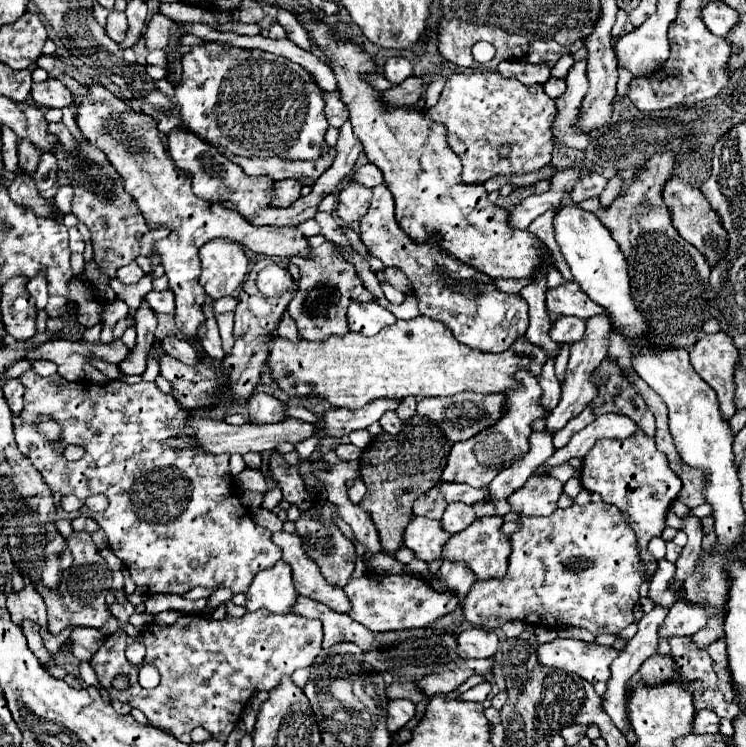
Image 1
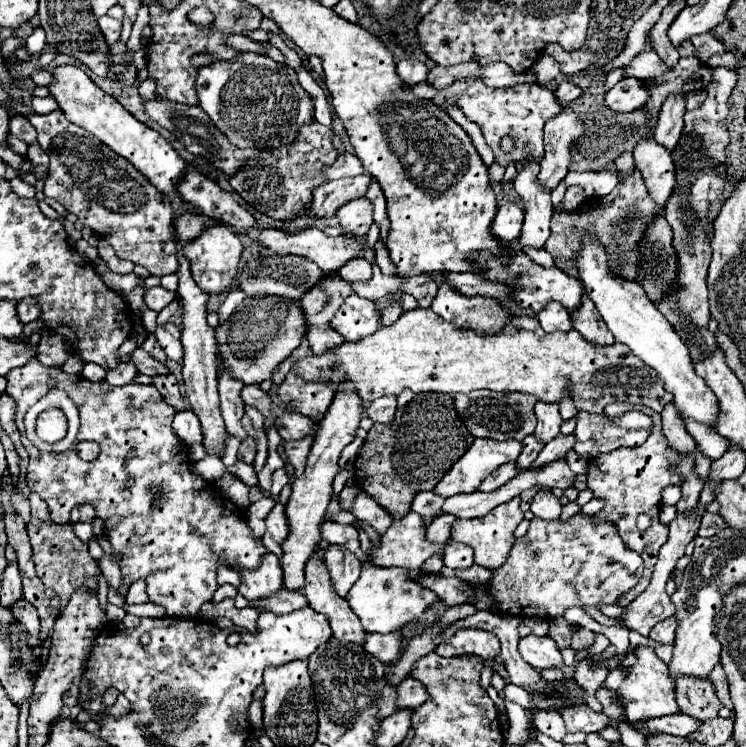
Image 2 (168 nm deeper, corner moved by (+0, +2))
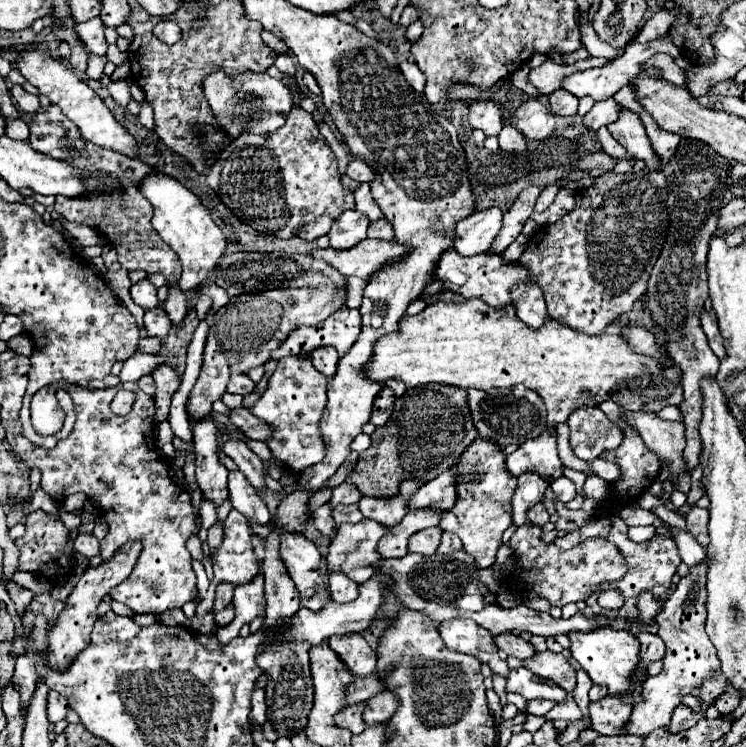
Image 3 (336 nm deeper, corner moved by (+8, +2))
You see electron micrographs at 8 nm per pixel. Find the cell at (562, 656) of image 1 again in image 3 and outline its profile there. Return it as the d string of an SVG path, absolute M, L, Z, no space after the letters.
M510 631L494 635L494 641L496 641L498 649L502 649L506 655L514 655L514 657L518 657L518 659L528 659L528 657L534 655L532 643L524 641L520 635L514 635L514 633L510 633Z

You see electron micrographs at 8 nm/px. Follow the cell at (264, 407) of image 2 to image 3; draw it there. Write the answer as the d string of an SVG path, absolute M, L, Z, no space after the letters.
M232 373L228 381L228 393L238 393L238 395L248 395L254 389L254 381L244 375L244 373Z

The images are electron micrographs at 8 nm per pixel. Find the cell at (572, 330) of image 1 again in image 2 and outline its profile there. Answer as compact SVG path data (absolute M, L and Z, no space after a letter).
M554 301L538 313L538 321L540 321L542 329L548 331L548 333L552 333L552 331L572 331L574 329L574 325L570 325L570 313Z

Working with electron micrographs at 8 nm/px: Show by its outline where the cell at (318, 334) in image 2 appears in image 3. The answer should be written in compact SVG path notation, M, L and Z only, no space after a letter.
M320 347L320 349L312 351L312 363L314 363L314 367L320 373L324 373L326 377L334 377L338 359L340 359L340 355L336 353L334 347Z

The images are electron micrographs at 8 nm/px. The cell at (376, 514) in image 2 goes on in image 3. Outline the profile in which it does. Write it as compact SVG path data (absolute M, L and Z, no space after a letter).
M394 495L392 499L372 499L372 497L362 497L360 499L360 511L366 519L374 519L384 527L392 527L402 521L406 515L406 501L402 495Z

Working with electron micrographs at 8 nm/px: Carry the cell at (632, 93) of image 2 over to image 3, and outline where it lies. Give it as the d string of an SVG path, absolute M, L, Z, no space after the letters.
M614 99L594 103L594 107L584 115L584 125L586 125L586 129L598 131L600 127L610 125L612 121L616 121L618 109L620 109L620 105L618 105Z

